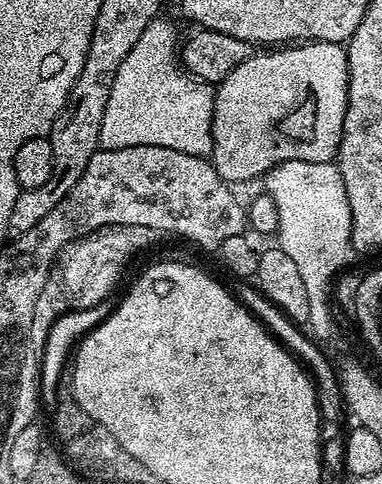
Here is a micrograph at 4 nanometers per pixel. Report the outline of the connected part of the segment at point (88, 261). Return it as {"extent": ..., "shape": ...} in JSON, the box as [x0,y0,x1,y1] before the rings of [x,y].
{"extent":[25,225,164,367],"shape":[[[143,225],[112,227],[108,230],[97,230],[87,237],[76,238],[65,250],[59,264],[55,265],[41,298],[35,300],[31,328],[25,341],[25,345],[34,353],[35,367],[41,367],[48,332],[58,317],[71,311],[89,309],[114,293],[121,272],[127,264],[127,256],[123,249],[135,254],[164,241],[164,238],[161,229]]]}

